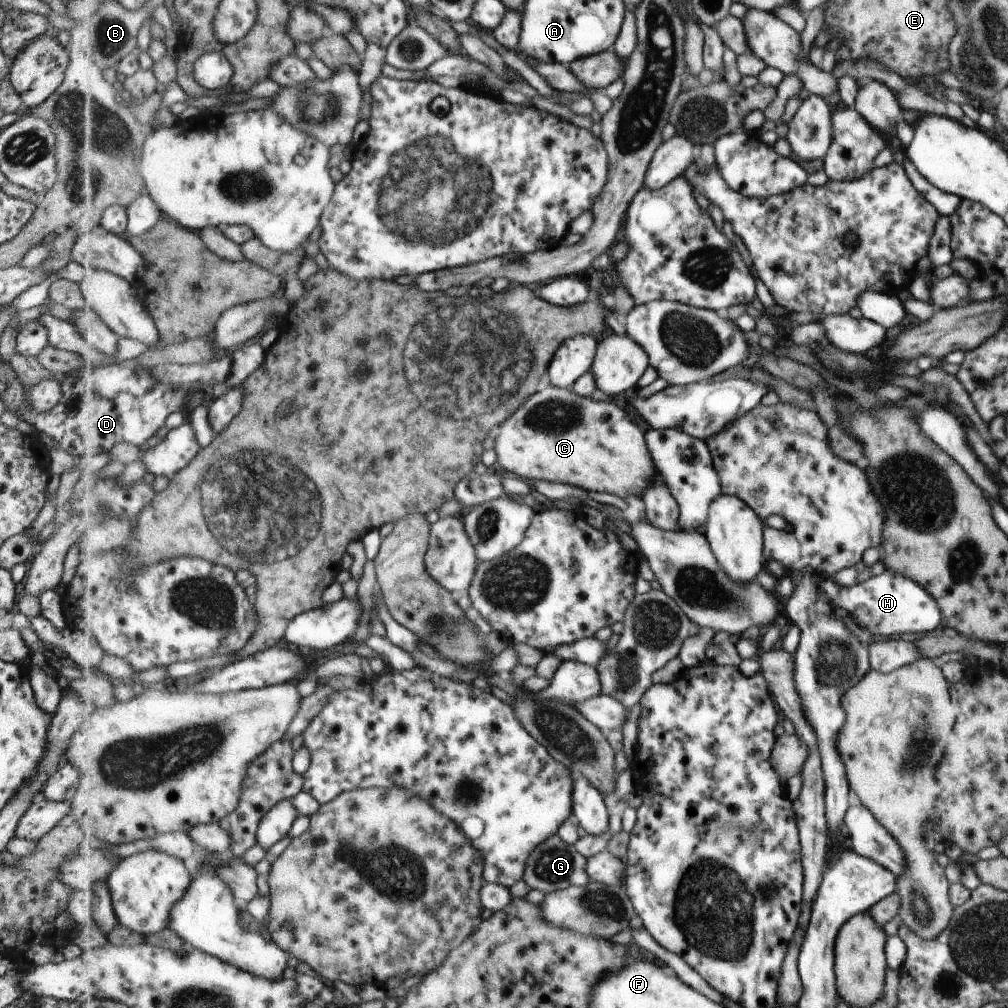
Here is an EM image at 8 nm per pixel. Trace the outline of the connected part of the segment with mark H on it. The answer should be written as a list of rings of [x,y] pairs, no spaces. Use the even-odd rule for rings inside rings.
[[[885,570],[851,587],[837,586],[829,578],[820,581],[819,590],[827,595],[833,608],[845,609],[859,623],[859,628],[877,636],[917,634],[935,630],[941,625],[941,611],[930,593],[914,580]]]

